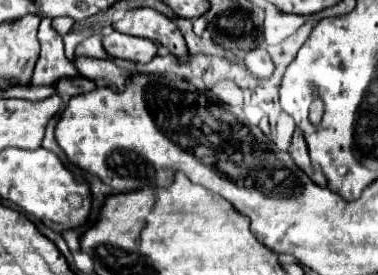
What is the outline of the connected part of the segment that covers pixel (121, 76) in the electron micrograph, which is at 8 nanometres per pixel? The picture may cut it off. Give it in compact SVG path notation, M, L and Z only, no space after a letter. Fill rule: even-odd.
M78 57L73 64L80 75L95 82L97 86L111 86L111 88L123 88L129 72L115 66L111 58Z

